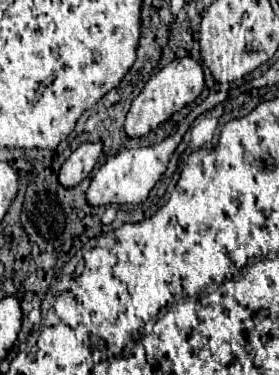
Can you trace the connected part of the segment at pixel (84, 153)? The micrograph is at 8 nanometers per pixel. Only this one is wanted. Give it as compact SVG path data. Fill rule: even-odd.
M86 142L86 144L78 146L70 154L70 158L62 164L62 168L58 172L58 182L64 188L74 188L92 172L100 154L102 154L102 142Z

